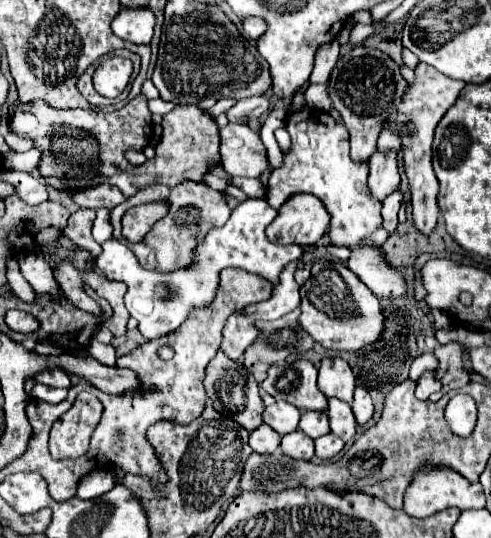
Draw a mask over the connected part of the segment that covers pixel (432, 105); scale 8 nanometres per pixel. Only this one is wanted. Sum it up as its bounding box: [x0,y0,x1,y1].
[382,63,466,235]

